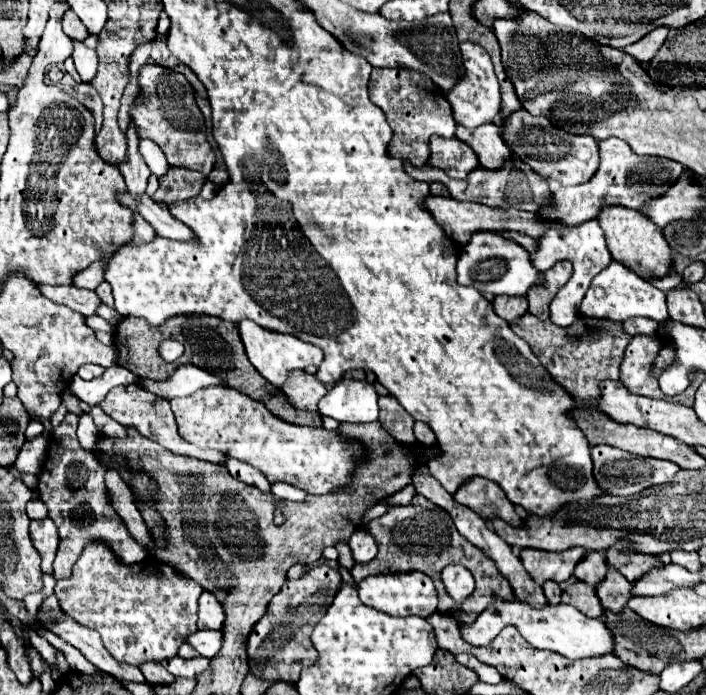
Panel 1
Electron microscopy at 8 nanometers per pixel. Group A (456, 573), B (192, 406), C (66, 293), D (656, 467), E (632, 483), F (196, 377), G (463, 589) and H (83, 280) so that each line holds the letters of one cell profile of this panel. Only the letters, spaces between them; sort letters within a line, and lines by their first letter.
A G
B
C
D E
F
H

